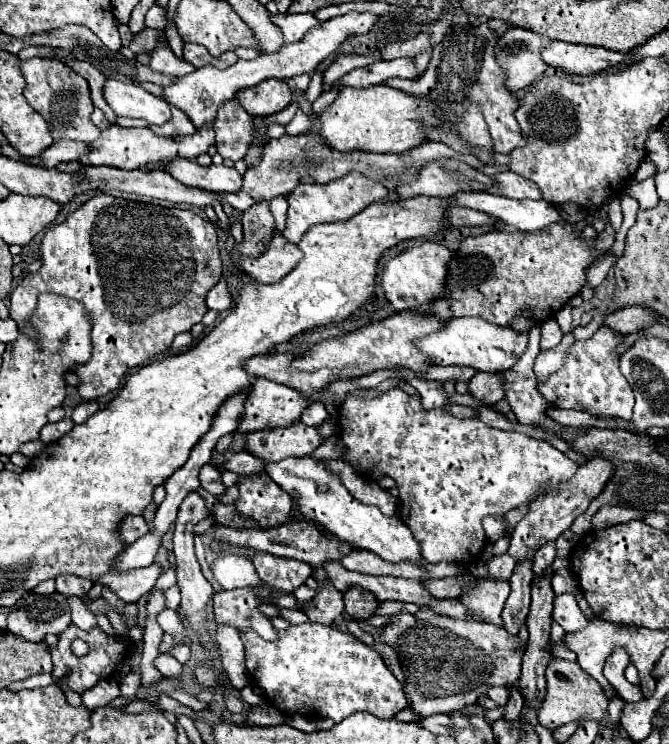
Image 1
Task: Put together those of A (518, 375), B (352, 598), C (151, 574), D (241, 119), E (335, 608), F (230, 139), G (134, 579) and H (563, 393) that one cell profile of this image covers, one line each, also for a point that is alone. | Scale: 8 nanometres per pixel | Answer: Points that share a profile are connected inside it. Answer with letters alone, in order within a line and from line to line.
A
B
C G
D F
E
H

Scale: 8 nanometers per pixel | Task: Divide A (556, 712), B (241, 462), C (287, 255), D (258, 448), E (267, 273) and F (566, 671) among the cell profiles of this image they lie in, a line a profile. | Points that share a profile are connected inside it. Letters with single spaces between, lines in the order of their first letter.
A F
B
C E
D

